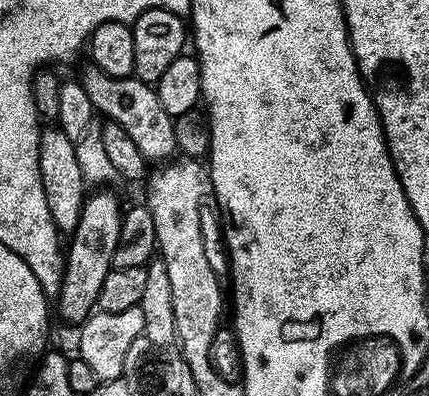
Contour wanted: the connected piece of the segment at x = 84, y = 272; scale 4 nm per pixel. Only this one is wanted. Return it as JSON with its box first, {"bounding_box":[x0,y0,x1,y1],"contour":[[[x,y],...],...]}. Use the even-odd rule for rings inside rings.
{"bounding_box":[56,191,123,327],"contour":[[[102,191],[91,192],[83,203],[80,223],[76,223],[76,231],[69,234],[68,248],[64,253],[62,285],[58,288],[56,304],[59,315],[73,327],[81,326],[95,312],[100,287],[104,287],[104,279],[108,279],[114,263],[116,243],[120,243],[123,206],[118,206],[112,194],[98,192]]]}

